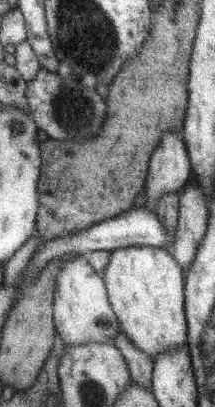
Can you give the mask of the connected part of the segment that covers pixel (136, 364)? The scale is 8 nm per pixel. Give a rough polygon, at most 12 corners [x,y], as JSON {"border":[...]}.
{"border":[[122,332],[117,346],[127,361],[133,384],[151,390],[154,361]]}

